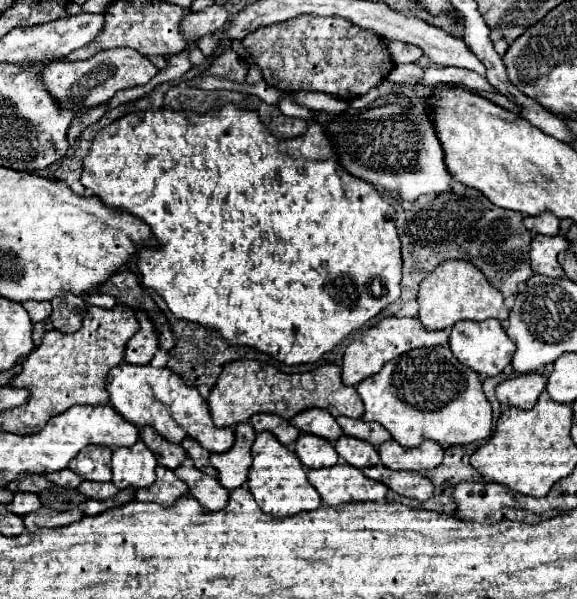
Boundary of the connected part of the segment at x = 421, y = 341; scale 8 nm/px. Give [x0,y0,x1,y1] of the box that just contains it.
[342,317,448,387]

